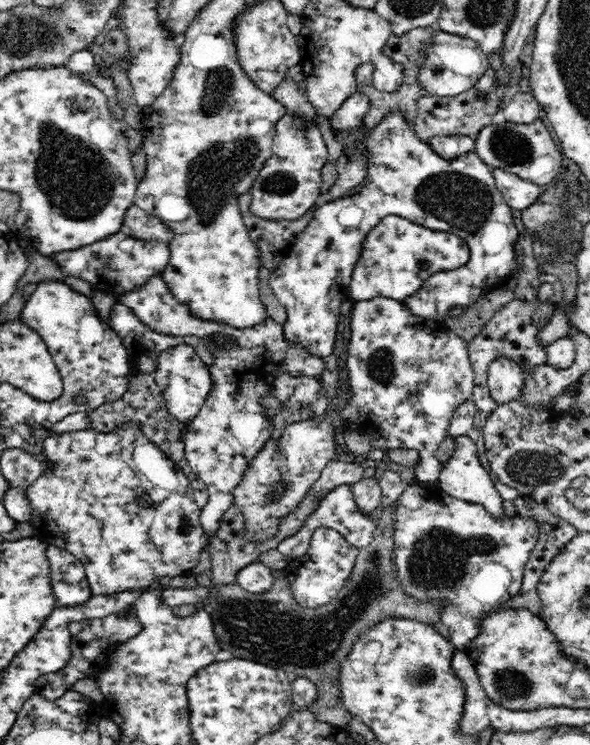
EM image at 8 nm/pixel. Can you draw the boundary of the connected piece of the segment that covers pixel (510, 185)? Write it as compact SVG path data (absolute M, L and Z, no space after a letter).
M492 168L491 171L494 174L496 186L505 201L516 210L528 209L530 205L540 200L544 192L543 185L522 180L518 175L498 168Z

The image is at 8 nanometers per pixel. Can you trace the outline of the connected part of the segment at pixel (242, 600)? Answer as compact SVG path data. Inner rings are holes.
M394 504L380 514L371 544L359 549L351 576L326 606L306 608L298 603L284 571L272 571L274 582L265 593L248 592L237 583L221 586L204 604L220 646L216 662L232 659L259 662L312 679L318 696L316 702L305 709L326 724L345 728L354 716L341 698L341 664L358 638L388 618L417 619L428 625L439 621L437 612L441 606L413 600L397 578L393 540L395 512L392 516L390 512L386 514L390 508L395 510Z

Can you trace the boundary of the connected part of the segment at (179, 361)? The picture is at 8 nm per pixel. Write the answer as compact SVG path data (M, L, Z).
M186 343L163 350L157 358L156 374L152 376L165 398L168 412L184 426L199 413L214 390L214 378L209 366L198 356L195 347Z

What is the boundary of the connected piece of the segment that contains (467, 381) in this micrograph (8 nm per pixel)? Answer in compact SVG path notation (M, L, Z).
M378 296L374 299L364 299L359 302L355 302L353 309L351 310L350 320L351 336L348 342L348 350L346 352L347 358L345 367L348 370L348 389L352 391L351 398L347 398L347 405L341 410L342 417L348 424L350 424L347 430L354 430L366 437L366 440L370 441L370 445L374 449L382 449L384 451L388 449L414 449L418 451L420 460L418 464L415 464L413 468L415 478L418 482L434 483L439 477L443 463L438 461L434 452L438 450L441 442L445 440L448 434L449 424L451 418L454 416L454 412L460 404L464 404L468 398L471 398L474 386L474 369L467 353L468 343L460 335L457 335L454 331L451 331L444 321L434 322L428 321L424 317L414 315L412 311L406 306L405 302L400 302L396 299L383 298Z

